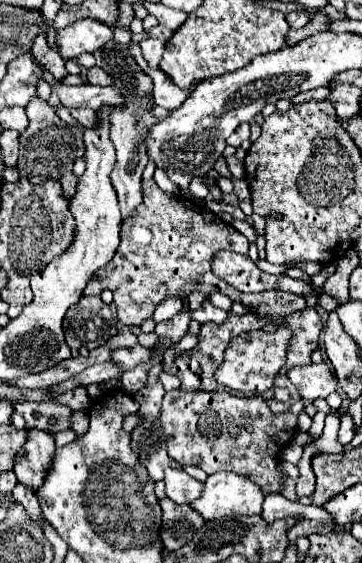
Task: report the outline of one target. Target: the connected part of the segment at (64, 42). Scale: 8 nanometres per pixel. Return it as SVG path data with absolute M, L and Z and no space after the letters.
M81 19L58 31L57 49L63 61L77 59L81 53L97 51L111 37L113 37L113 29L109 29L107 25L101 25L99 21L93 19Z

